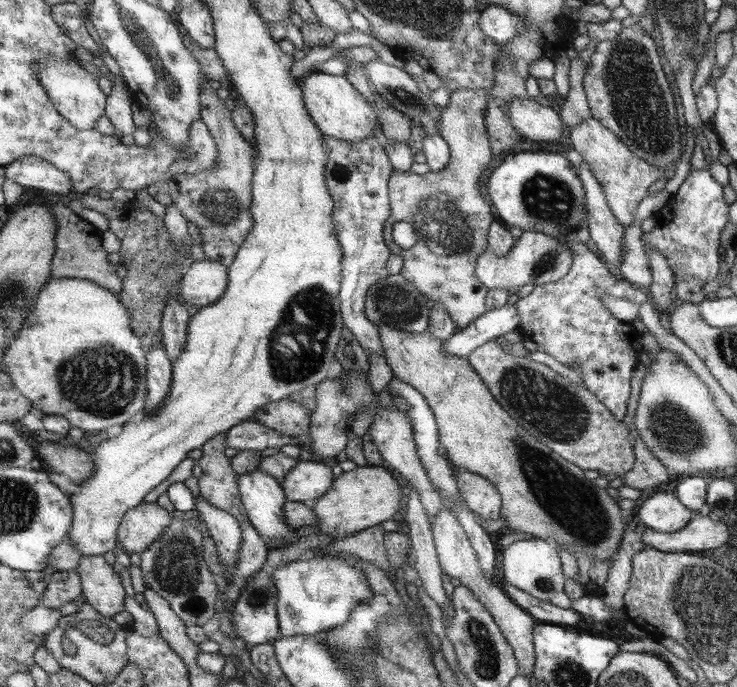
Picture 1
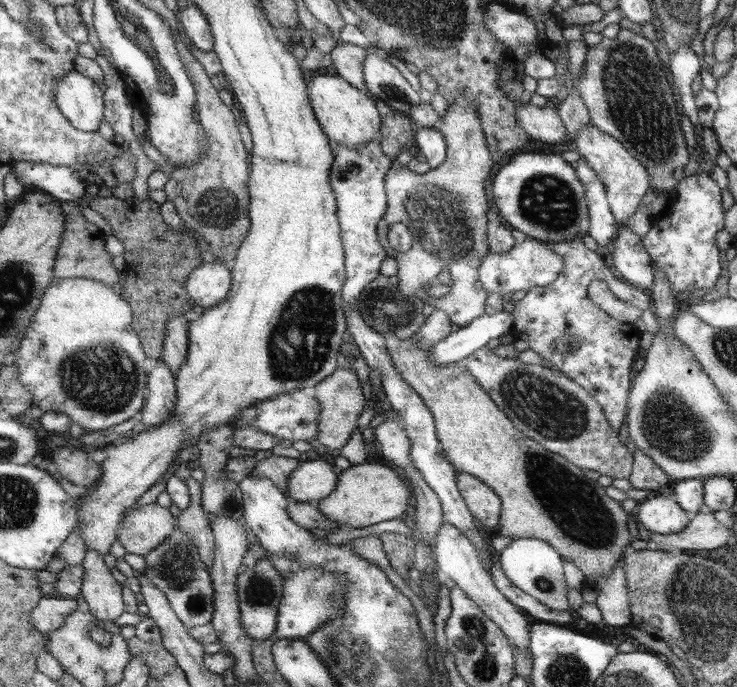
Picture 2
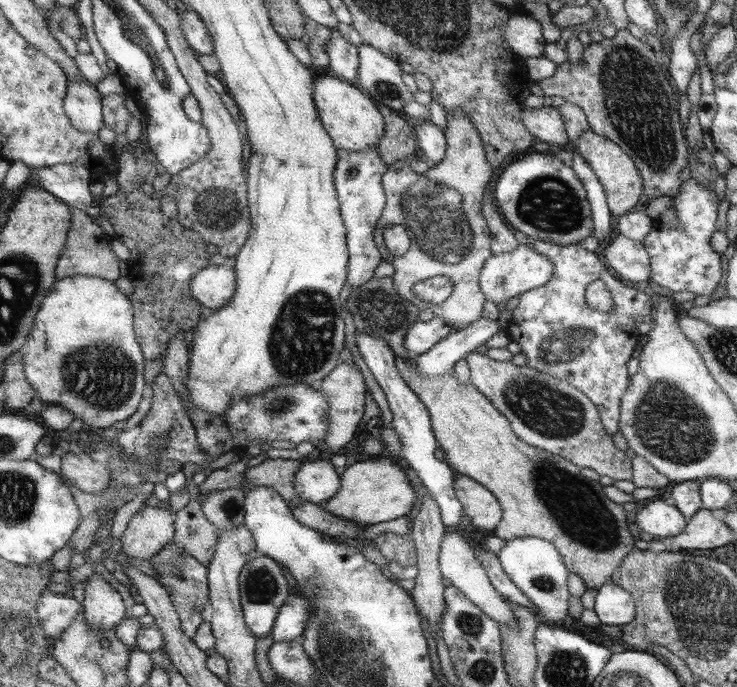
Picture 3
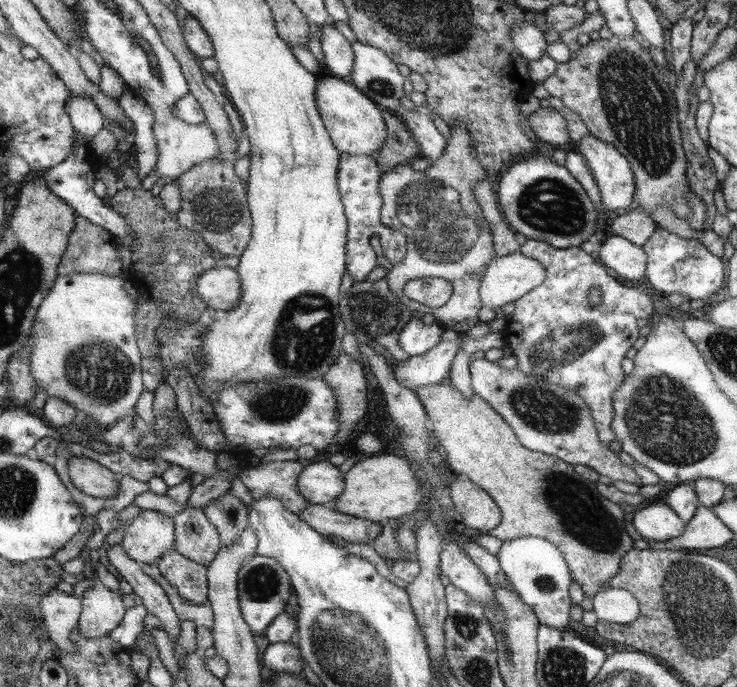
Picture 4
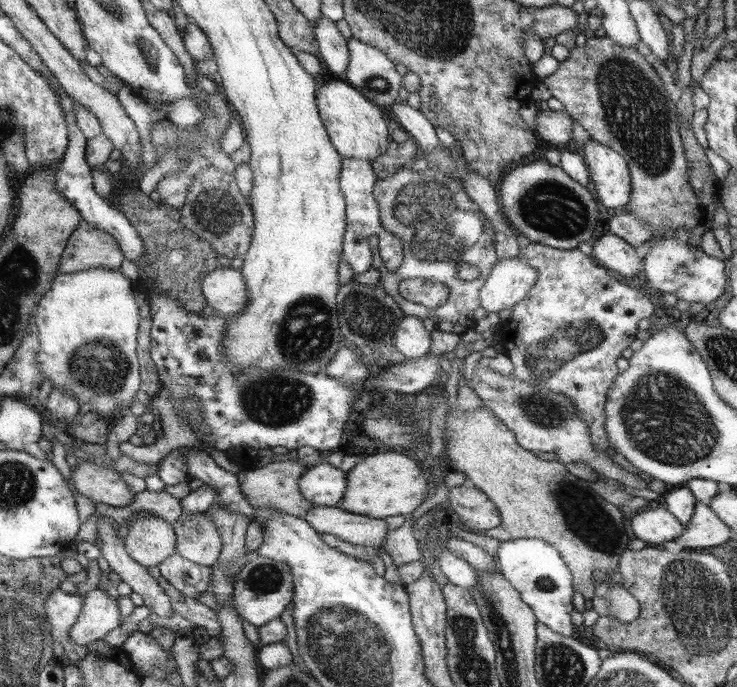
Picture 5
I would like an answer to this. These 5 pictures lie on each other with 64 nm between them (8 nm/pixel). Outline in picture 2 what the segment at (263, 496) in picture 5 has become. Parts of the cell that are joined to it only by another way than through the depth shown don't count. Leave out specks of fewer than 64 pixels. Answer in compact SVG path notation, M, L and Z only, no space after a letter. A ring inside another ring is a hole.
M269 456L257 462L257 466L251 472L251 478L269 478L275 488L279 488L283 494L287 492L287 478L295 474L299 468L299 460L285 458L285 456Z

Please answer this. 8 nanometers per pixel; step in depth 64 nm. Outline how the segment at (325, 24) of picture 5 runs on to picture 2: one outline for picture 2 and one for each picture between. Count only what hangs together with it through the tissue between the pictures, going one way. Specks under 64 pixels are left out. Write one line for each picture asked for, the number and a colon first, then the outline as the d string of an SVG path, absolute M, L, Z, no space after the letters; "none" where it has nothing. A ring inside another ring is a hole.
2: M337 44L329 52L329 64L335 68L335 76L347 80L347 84L359 88L369 96L369 88L363 84L363 62L367 60L367 50L353 44Z
3: M331 30L331 40L325 48L323 62L335 74L337 80L345 80L347 84L357 86L357 70L359 70L359 50L355 44L349 44L337 30Z
4: M331 24L321 28L321 50L323 50L323 68L333 74L333 78L351 82L353 72L353 48L351 42Z

